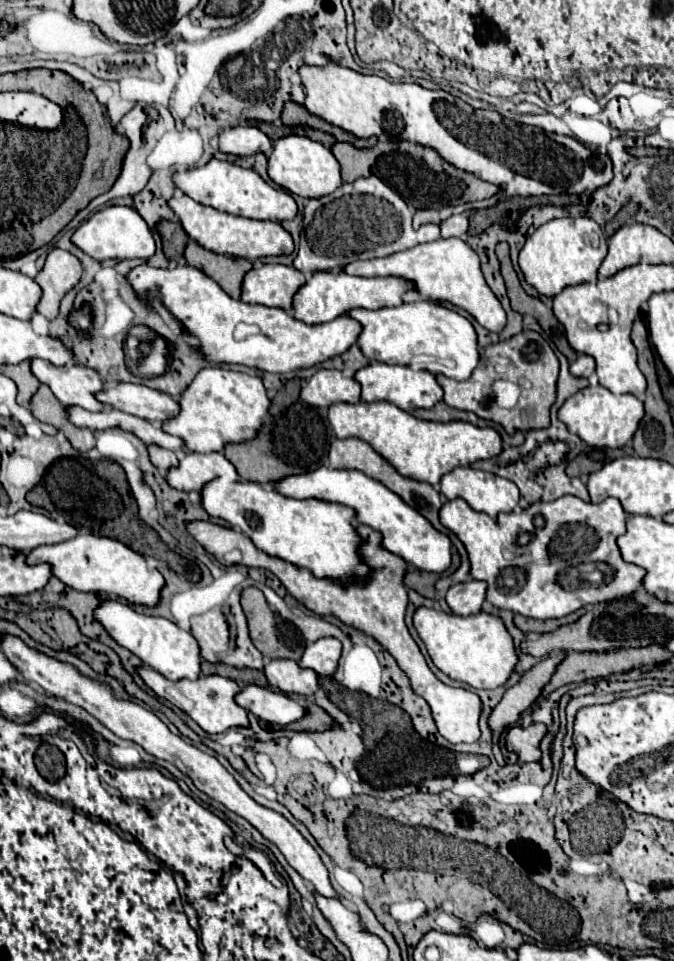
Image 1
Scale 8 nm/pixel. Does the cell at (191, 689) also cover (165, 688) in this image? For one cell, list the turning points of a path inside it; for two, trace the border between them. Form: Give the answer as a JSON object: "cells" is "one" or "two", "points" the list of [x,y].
{"cells":"one","points":[[178,685]]}

